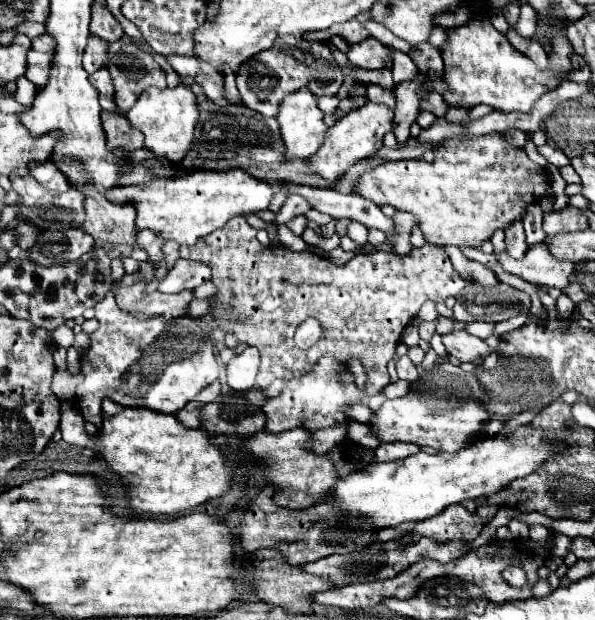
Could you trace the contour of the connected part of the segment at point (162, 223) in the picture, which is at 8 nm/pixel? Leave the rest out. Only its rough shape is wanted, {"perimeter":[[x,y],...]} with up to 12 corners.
{"perimeter":[[198,169],[114,187],[136,229],[194,245],[236,215],[266,211],[272,185]]}

